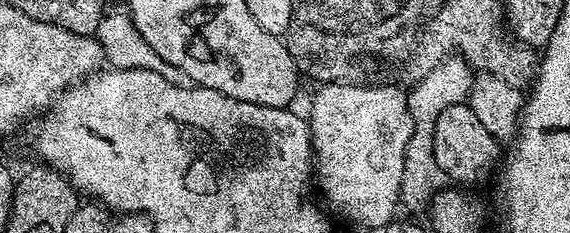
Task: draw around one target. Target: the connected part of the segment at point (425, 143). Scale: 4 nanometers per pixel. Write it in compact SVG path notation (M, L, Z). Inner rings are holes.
M449 54L426 74L412 89L408 97L408 112L413 116L415 128L413 137L410 138L408 149L405 152L405 170L401 180L401 197L403 203L409 204L414 211L425 211L426 205L437 192L441 191L442 173L434 162L432 153L432 135L434 134L434 122L442 110L449 108L451 104L462 104L468 99L468 93L472 90L474 79L473 69L467 60L459 54Z

